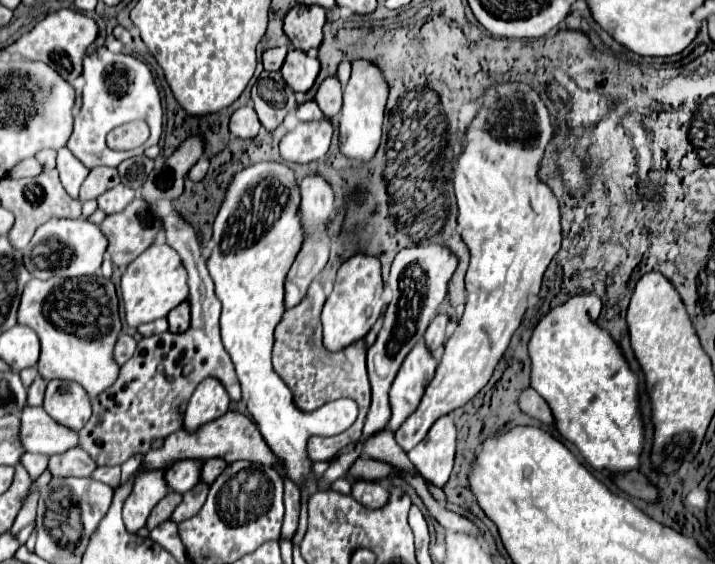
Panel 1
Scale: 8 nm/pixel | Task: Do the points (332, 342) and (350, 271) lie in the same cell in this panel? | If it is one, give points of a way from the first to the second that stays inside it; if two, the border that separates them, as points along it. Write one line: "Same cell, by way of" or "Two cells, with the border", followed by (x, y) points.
Same cell, by way of (345, 307)

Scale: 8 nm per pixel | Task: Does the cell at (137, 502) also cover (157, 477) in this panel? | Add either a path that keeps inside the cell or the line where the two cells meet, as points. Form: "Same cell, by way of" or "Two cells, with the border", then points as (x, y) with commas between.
Same cell, by way of (145, 493)

